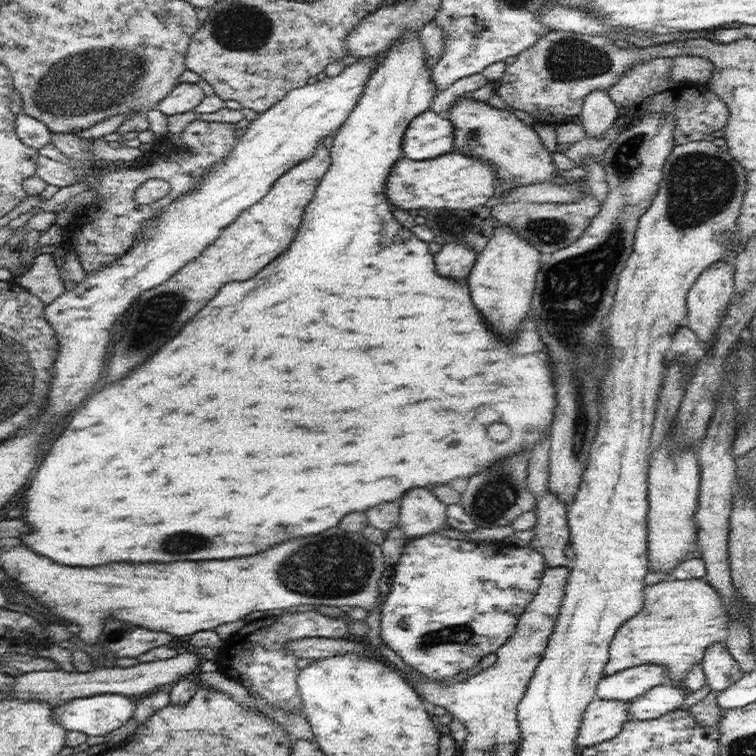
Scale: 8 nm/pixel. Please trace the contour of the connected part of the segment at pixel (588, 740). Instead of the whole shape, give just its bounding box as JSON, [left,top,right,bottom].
[577,698,629,746]

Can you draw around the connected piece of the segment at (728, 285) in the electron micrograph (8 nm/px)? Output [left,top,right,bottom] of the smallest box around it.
[686,261,735,340]

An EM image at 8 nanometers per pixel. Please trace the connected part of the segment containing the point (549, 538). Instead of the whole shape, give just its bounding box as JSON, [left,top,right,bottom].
[529,488,571,566]

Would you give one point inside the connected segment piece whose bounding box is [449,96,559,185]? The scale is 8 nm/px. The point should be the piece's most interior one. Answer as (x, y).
(514, 149)

